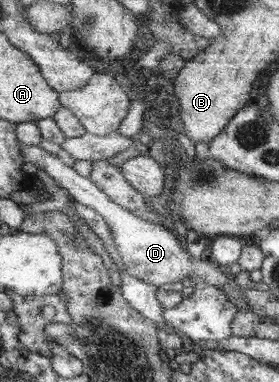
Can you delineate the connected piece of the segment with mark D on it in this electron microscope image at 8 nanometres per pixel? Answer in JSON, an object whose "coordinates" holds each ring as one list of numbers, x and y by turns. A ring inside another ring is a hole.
{"coordinates":[[23,142,20,143,20,147,22,147,22,154,25,155,27,163,37,165,39,170,46,172,69,191,74,200,95,210,102,216,110,227,112,239,117,245,117,253,123,257,125,269,131,273,131,276,159,289,166,283,168,285,181,283,183,279,189,282,189,277,193,275,199,277,205,283,213,285,213,287,235,289,243,297,246,297,244,289,234,283,234,279,228,274,227,269,221,267,209,257,201,256,198,260,193,260,191,253,187,253,185,245,181,245,180,239,175,237,174,233,166,227,147,222,135,216,133,212,129,212,129,209,115,204,89,176,79,175,72,165,63,163,55,154,43,150,43,147,39,147,39,145,30,146]]}

